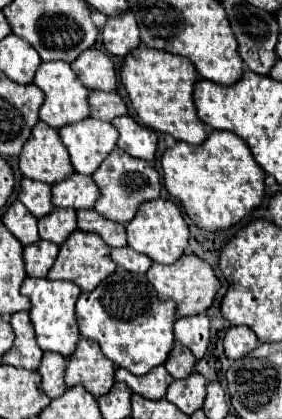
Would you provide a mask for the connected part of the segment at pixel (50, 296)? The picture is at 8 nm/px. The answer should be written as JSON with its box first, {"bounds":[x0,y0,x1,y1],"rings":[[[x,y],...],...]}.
{"bounds":[22,277,80,357],"rings":[[[26,277],[22,283],[22,295],[26,295],[32,303],[30,321],[36,331],[36,343],[42,351],[54,351],[64,357],[70,357],[80,339],[74,305],[80,295],[80,287],[72,281],[50,281],[50,279],[32,279]]]}

